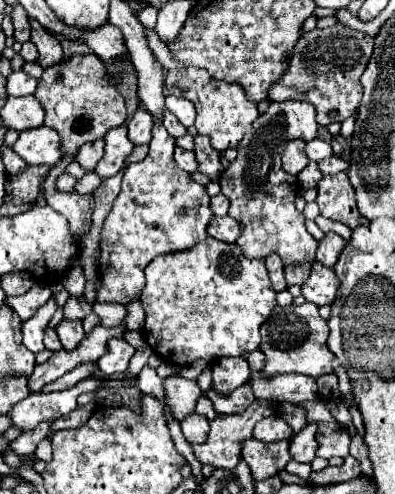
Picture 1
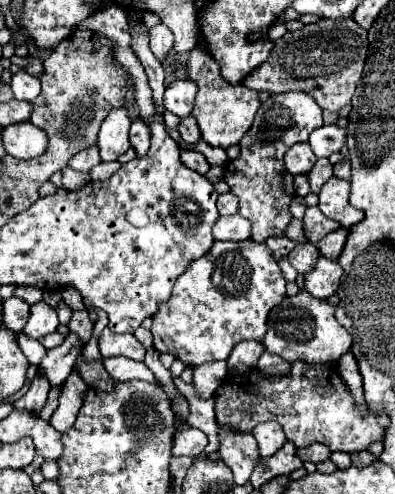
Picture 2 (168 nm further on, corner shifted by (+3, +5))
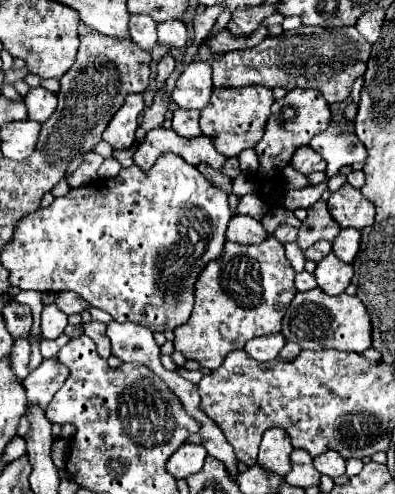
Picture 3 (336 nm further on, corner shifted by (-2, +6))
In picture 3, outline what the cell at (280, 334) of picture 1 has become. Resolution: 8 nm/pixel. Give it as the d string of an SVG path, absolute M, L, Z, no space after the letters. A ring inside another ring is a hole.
M321 288L299 292L291 306L287 308L287 314L283 318L283 330L281 334L297 342L305 350L323 350L323 348L335 348L335 350L355 350L365 352L371 348L371 320L367 314L365 304L357 296L339 294L329 296Z

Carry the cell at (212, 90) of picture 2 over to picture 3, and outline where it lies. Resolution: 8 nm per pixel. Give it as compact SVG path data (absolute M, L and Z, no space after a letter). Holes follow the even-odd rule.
M265 86L215 90L209 104L201 110L201 132L213 140L217 152L225 156L239 156L243 150L255 148L255 144L263 138L273 102L273 90Z

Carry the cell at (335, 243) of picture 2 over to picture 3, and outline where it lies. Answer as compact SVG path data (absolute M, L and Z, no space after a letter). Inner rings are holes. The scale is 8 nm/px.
M345 228L339 232L337 240L333 240L333 254L343 262L351 264L355 260L355 254L359 252L359 244L361 244L361 232Z

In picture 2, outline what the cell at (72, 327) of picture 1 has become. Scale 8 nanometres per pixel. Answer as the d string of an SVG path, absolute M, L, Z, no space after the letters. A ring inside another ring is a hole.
M68 333L60 347L54 347L46 353L46 357L40 363L40 371L46 373L50 385L62 385L66 381L72 367L76 365L82 345L84 343L76 333Z

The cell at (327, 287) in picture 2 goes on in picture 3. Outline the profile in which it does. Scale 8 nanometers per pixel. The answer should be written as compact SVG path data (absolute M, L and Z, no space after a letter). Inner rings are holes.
M329 254L317 264L315 278L319 288L327 294L343 294L345 288L351 284L353 266L341 262L335 254Z

